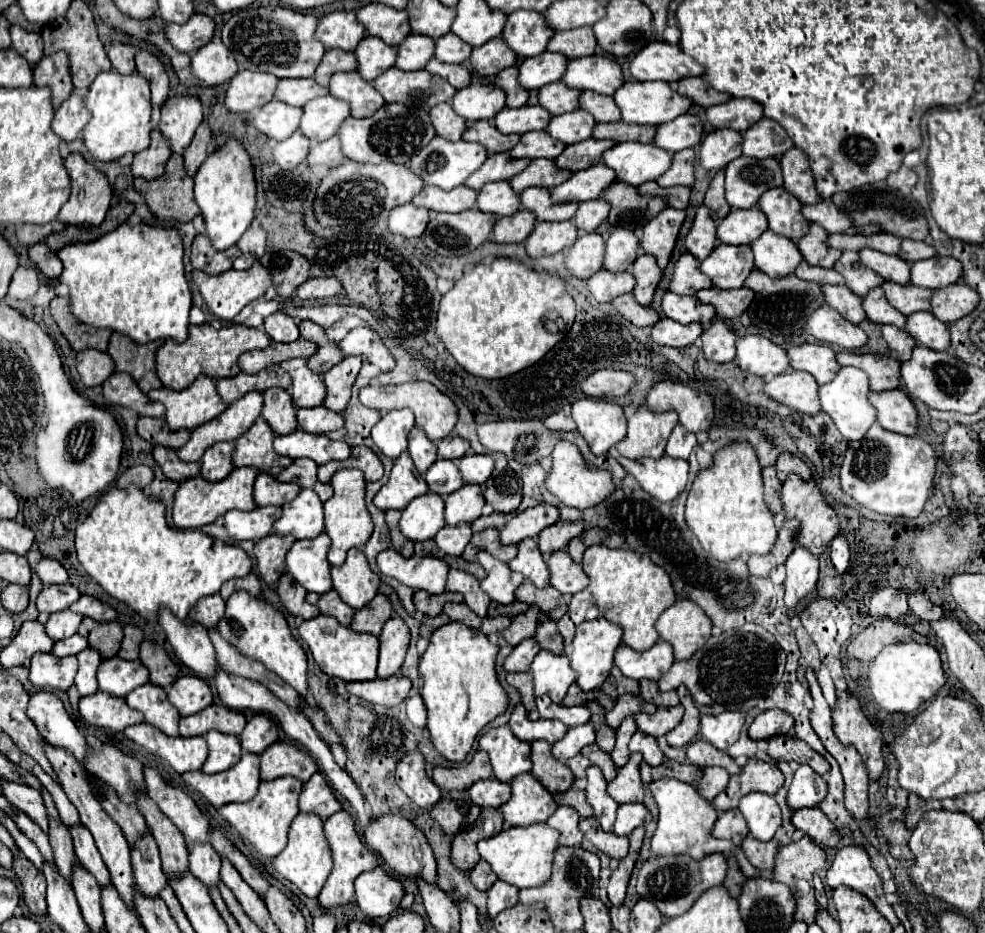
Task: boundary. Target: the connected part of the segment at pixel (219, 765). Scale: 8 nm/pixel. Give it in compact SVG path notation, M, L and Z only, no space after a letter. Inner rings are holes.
M210 731L206 735L210 753L206 763L202 765L204 773L218 773L218 771L226 771L232 765L236 765L236 761L242 757L242 747L238 737L234 735L226 735L226 733L218 733L218 731Z

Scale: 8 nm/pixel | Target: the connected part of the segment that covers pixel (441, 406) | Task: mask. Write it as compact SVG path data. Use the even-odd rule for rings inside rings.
M412 381L412 383L402 383L402 385L378 385L378 387L364 387L360 389L360 401L366 405L366 407L372 407L372 409L378 409L382 415L392 411L392 409L404 409L408 407L414 417L416 417L416 425L420 429L426 431L426 435L438 443L440 439L444 439L446 435L452 433L456 421L458 421L458 407L454 405L454 401L450 397L446 397L442 391L438 391L432 383L428 381Z

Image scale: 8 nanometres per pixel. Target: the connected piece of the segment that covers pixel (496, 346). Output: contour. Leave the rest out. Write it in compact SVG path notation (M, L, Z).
M496 257L492 263L480 263L462 275L454 287L442 295L436 321L436 333L446 349L468 373L484 379L502 379L540 361L570 331L576 317L576 303L556 273L538 273L520 261Z

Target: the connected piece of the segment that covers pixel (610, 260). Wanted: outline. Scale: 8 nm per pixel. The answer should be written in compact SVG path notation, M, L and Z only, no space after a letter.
M616 227L606 241L604 269L608 271L628 271L636 261L640 249L640 237L624 227Z

